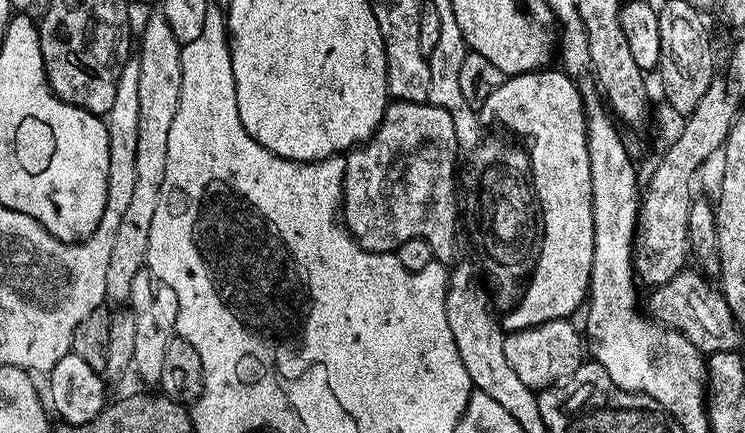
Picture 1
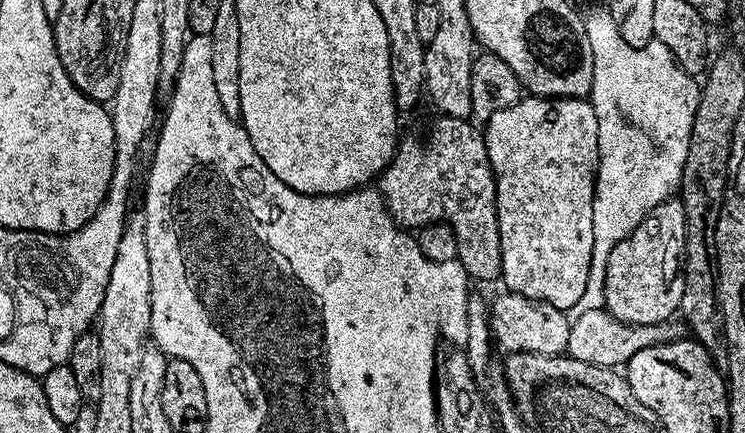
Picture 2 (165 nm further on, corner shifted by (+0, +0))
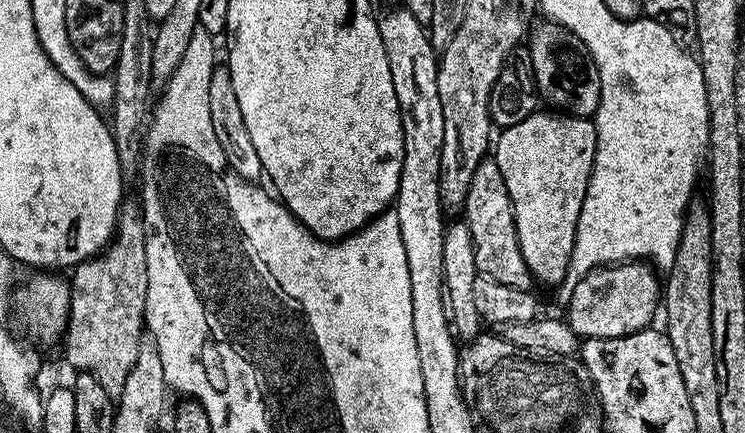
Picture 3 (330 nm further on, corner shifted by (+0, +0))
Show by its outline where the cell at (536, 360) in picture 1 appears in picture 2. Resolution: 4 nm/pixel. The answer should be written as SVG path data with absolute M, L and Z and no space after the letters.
M501 291L501 296L491 297L488 306L488 322L492 328L492 339L504 347L505 353L529 352L558 356L568 351L570 338L570 317L562 308L555 308L546 302L526 298L517 292Z

